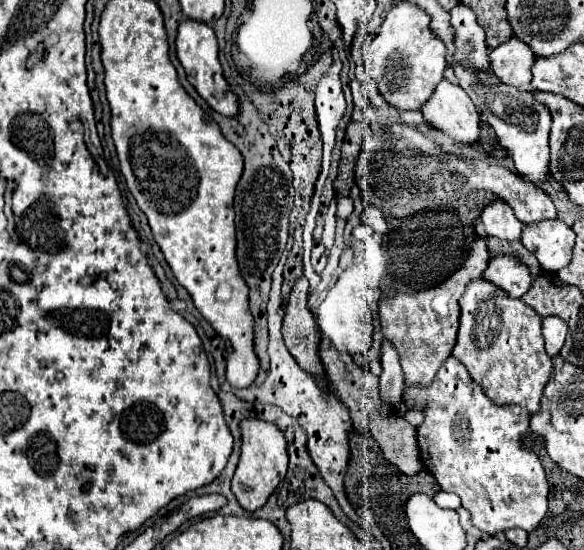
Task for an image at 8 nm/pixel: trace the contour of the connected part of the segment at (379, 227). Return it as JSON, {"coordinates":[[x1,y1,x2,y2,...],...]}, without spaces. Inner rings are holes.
{"coordinates":[[366,206,362,218,364,218,364,222,366,222,374,232,378,232,378,234,386,234,386,232,388,232,388,223,385,220,384,214,380,212,378,208]]}

